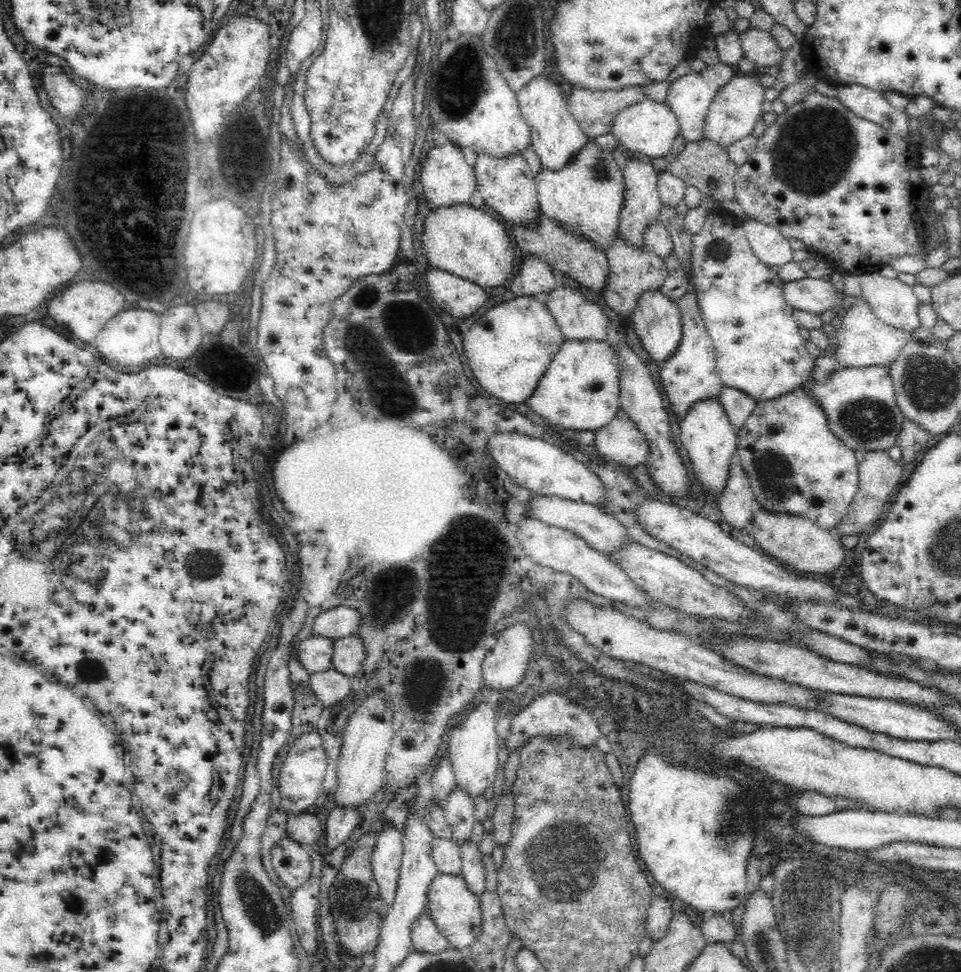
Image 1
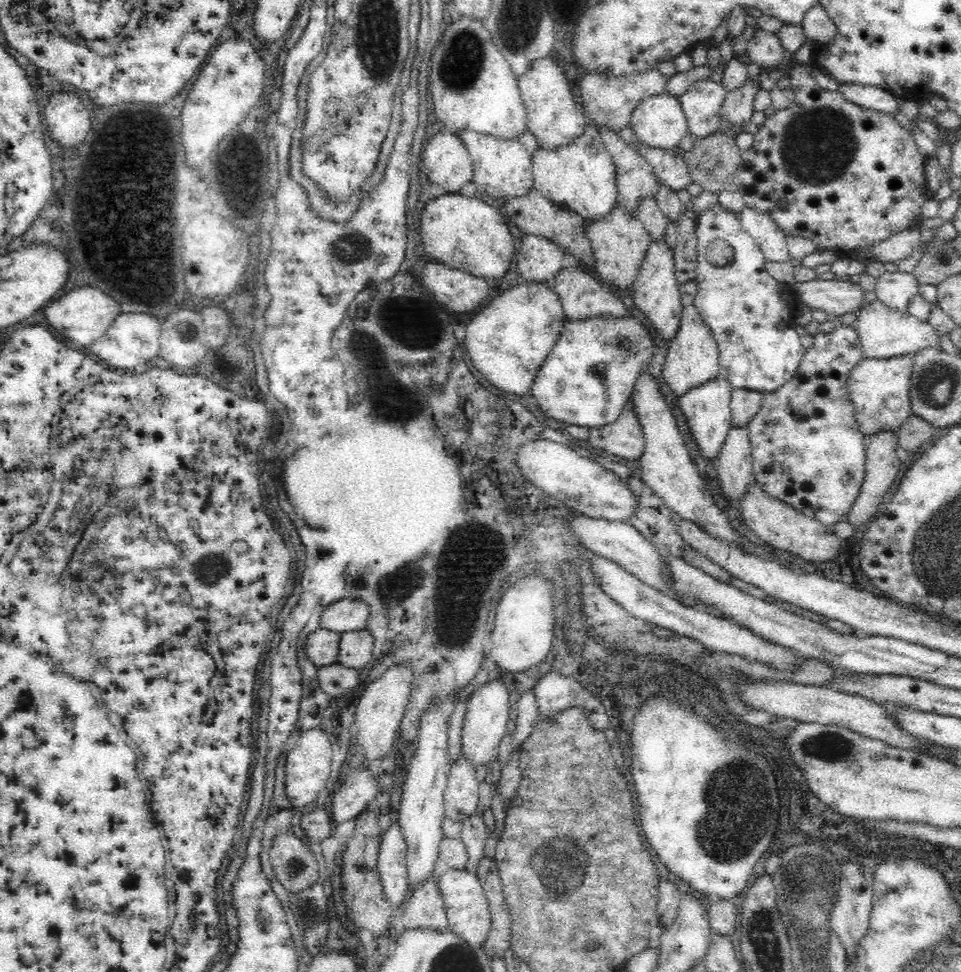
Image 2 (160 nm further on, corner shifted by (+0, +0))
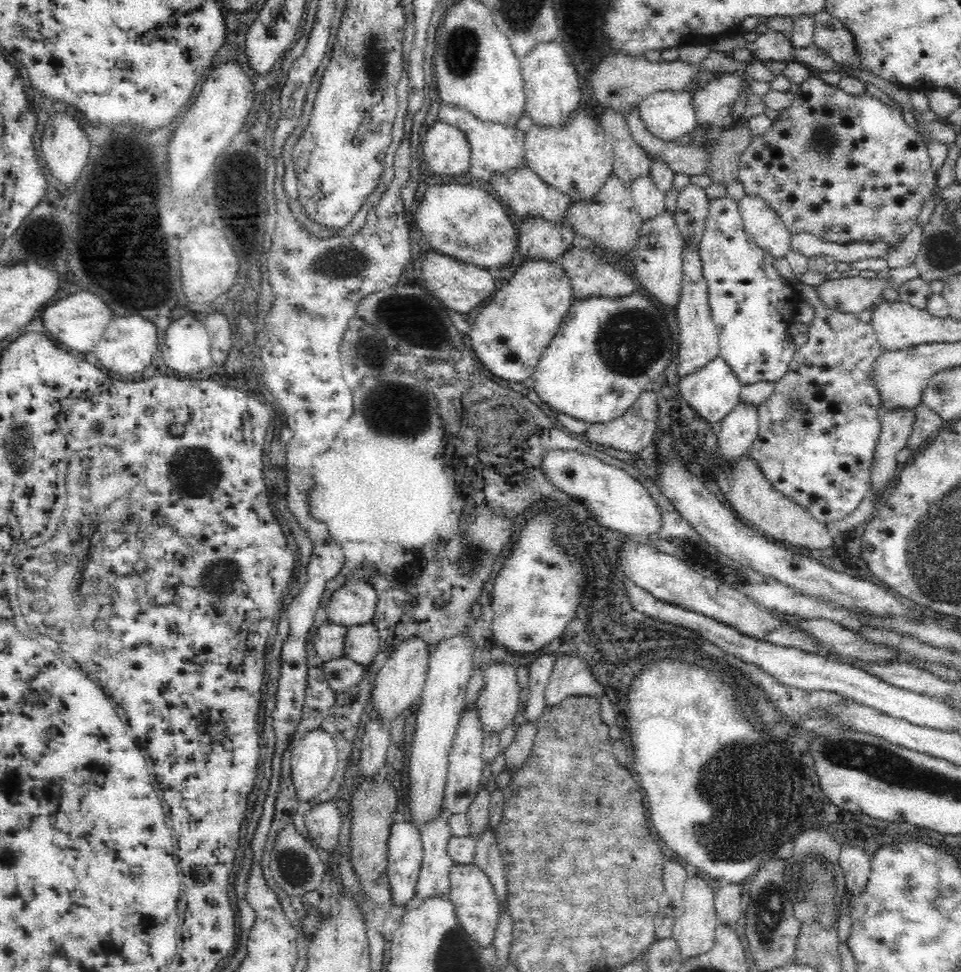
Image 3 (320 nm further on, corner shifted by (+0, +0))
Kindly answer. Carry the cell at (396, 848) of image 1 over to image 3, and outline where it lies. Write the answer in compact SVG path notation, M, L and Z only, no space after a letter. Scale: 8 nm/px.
M396 822L388 839L387 876L396 905L408 907L416 895L423 862L421 834L411 822Z

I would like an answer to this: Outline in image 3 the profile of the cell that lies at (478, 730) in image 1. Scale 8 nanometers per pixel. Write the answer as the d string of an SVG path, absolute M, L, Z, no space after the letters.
M492 661L485 668L484 686L479 692L475 702L479 712L479 722L483 726L483 732L500 732L508 724L512 724L515 713L521 709L519 698L521 688L518 685L517 668L511 663Z

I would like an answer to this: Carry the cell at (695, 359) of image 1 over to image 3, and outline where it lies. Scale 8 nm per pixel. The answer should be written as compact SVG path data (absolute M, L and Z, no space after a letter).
M685 242L683 246L683 275L680 300L676 304L676 318L679 322L680 342L678 342L677 372L684 379L696 370L707 366L719 354L719 332L711 315L708 300L708 283L703 275L699 245Z

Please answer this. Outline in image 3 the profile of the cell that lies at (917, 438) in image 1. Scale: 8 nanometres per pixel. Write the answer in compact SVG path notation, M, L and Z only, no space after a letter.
M918 404L916 407L916 420L913 422L913 431L908 438L906 448L908 451L925 446L942 429L941 417L938 417L930 407Z

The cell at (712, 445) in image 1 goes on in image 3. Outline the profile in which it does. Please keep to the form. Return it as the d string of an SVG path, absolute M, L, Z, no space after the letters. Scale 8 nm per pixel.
M718 356L712 358L711 362L708 362L707 366L702 366L696 373L685 377L680 382L680 394L684 397L684 400L704 420L708 422L722 422L723 419L736 407L736 404L740 402L742 383L733 373L733 370L729 368L727 362Z

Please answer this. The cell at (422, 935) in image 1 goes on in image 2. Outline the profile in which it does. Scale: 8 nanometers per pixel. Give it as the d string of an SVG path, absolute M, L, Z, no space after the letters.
M433 874L413 891L403 907L405 929L428 929L444 933L448 929L444 899Z

